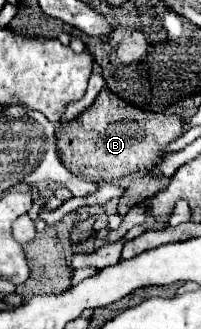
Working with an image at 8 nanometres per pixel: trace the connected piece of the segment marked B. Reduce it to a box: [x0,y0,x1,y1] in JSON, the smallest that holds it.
[56,88,182,182]

